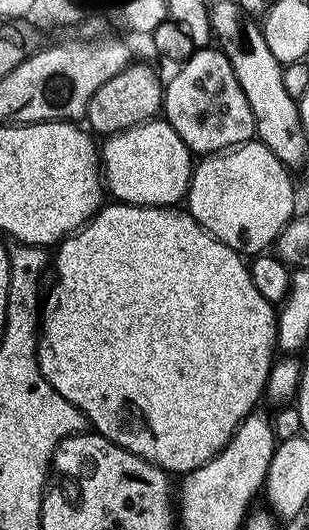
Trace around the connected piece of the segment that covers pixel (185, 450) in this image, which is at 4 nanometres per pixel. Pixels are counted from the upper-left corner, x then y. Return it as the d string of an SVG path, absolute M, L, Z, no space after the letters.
M125 203L103 204L81 229L57 246L56 252L58 254L54 253L52 257L54 290L45 294L38 334L38 361L44 379L48 379L68 403L77 407L83 418L89 424L91 421L94 424L91 426L102 436L171 474L185 475L213 459L229 443L242 418L257 406L254 404L258 396L263 396L270 366L276 360L276 309L264 299L264 295L260 295L260 291L256 291L256 287L252 287L250 267L243 254L220 243L220 239L200 227L200 223L181 208Z

